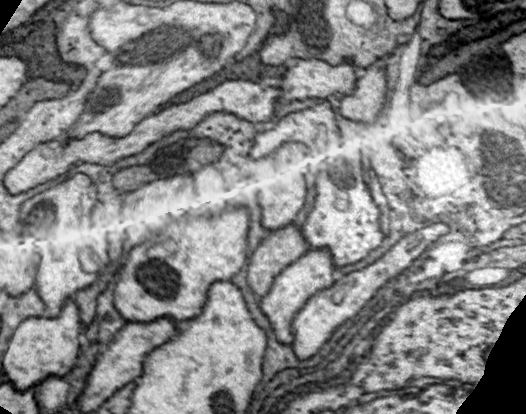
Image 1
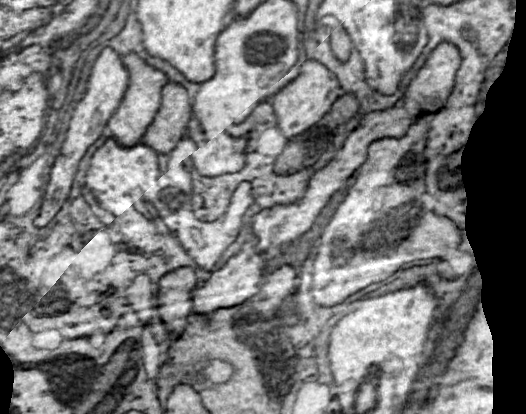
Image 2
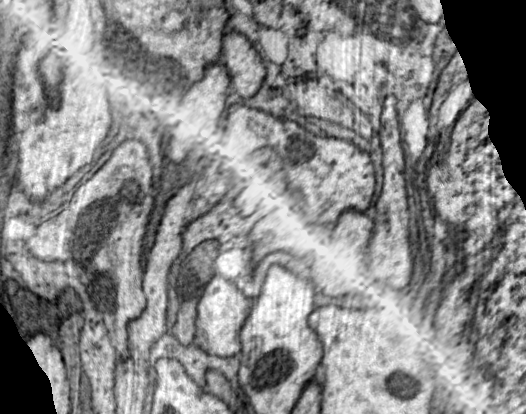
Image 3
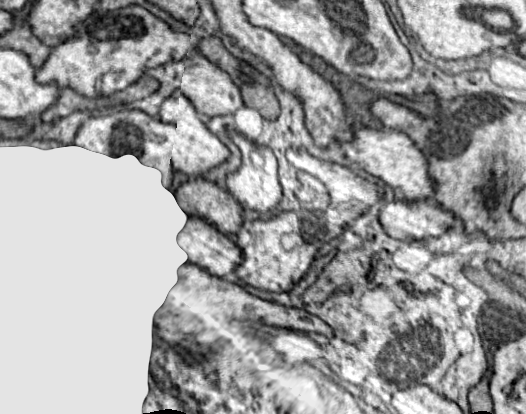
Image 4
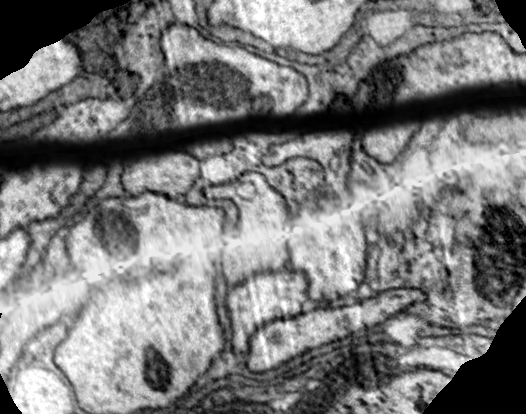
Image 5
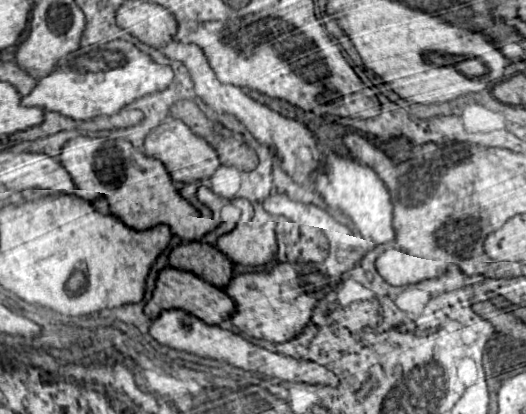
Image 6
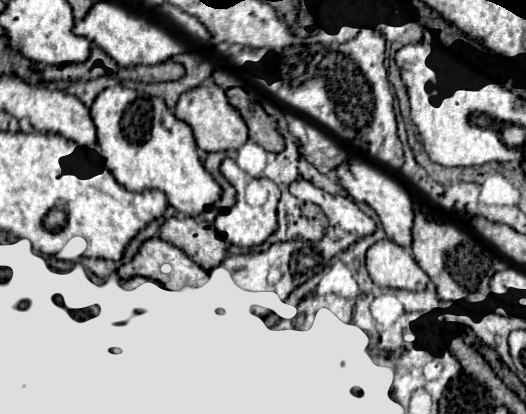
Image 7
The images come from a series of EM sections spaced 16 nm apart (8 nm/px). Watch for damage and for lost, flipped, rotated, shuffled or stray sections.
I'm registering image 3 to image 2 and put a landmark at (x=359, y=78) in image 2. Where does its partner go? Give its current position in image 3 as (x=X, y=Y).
(x=187, y=362)

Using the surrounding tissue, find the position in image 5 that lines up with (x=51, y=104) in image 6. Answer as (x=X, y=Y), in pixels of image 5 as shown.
(x=23, y=219)

